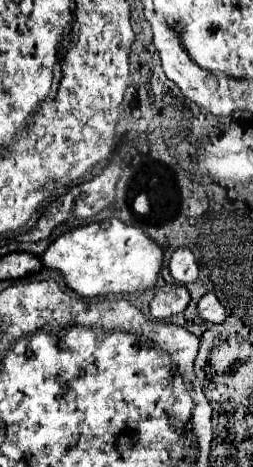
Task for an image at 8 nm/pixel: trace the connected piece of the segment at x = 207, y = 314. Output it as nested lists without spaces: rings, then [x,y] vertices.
[[[205,294],[201,300],[199,300],[199,316],[207,322],[223,322],[225,320],[225,308],[221,306],[221,302],[217,300],[215,294]]]

